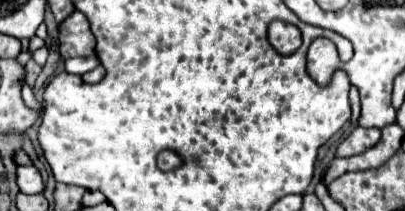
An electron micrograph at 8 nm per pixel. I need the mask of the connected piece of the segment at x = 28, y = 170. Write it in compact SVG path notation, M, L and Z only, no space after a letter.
M30 165L30 167L18 167L18 187L22 193L42 193L44 191L44 181L40 171Z

